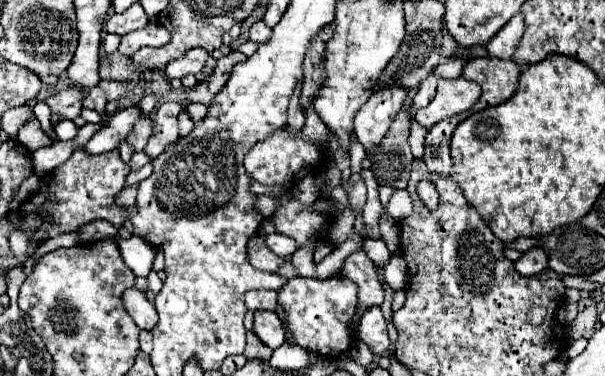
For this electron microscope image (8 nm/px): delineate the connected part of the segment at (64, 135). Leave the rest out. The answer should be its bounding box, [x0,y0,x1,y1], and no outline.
[56,121,78,141]

